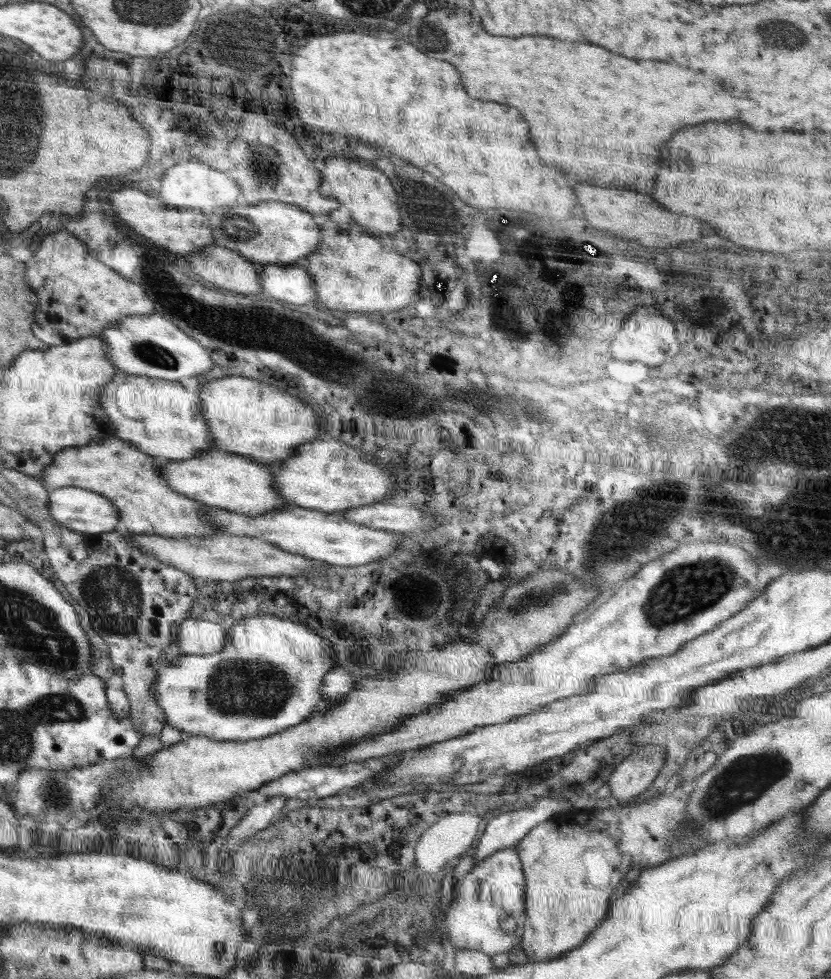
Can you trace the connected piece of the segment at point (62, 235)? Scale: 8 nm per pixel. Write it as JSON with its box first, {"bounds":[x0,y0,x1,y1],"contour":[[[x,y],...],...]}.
{"bounds":[25,231,154,347],"contour":[[[56,231],[42,238],[40,250],[25,262],[26,274],[32,286],[36,286],[36,298],[40,304],[36,314],[36,338],[42,339],[50,347],[62,346],[81,338],[102,334],[104,329],[120,322],[123,318],[148,315],[154,312],[154,302],[144,294],[144,290],[134,284],[131,279],[125,279],[118,271],[112,270],[106,263],[100,262],[92,254],[86,243],[66,231]]]}

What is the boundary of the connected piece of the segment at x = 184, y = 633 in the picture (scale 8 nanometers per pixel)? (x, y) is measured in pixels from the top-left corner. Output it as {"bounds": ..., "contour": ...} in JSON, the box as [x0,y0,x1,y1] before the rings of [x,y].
{"bounds":[176,619,228,657],"contour":[[[189,619],[180,626],[180,637],[176,644],[181,657],[214,654],[224,646],[227,637],[228,634],[218,624]]]}

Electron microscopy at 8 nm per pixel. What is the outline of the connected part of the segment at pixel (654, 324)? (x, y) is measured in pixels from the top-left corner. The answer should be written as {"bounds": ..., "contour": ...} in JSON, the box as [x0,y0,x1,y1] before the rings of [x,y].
{"bounds":[612,308,680,366],"contour":[[[636,308],[622,324],[622,328],[618,330],[616,338],[614,338],[614,346],[612,346],[612,354],[616,360],[638,360],[644,362],[648,366],[660,366],[662,362],[674,358],[678,354],[680,346],[676,340],[676,326],[664,318],[660,312],[656,310],[644,310],[644,308]]]}

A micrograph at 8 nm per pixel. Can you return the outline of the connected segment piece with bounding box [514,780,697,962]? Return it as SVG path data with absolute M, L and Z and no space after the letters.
M686 780L684 784L680 784L672 794L668 796L658 796L658 800L650 800L642 806L632 806L628 807L624 804L619 804L618 807L613 806L609 809L594 809L594 813L584 813L583 810L574 811L571 814L571 817L568 817L568 814L562 816L557 816L555 818L549 819L546 822L537 824L528 831L528 834L517 844L514 848L520 857L523 873L526 881L526 890L525 890L525 899L526 905L525 910L527 913L525 919L525 927L523 928L523 939L521 940L522 950L526 954L529 961L538 962L538 961L549 961L552 959L557 959L558 957L564 956L566 953L570 953L571 950L578 948L588 937L589 934L606 918L607 912L610 906L610 902L614 897L614 890L616 887L620 886L620 881L624 878L627 878L629 872L631 871L631 866L634 864L639 864L638 868L650 868L657 867L666 861L674 860L678 858L677 854L681 853L679 850L669 850L670 842L680 841L681 848L685 847L685 842L692 839L696 840L695 836L695 827L691 826L691 822L687 822L687 816L685 816L685 808L687 807L687 800L689 799L690 788L692 787L692 782Z

